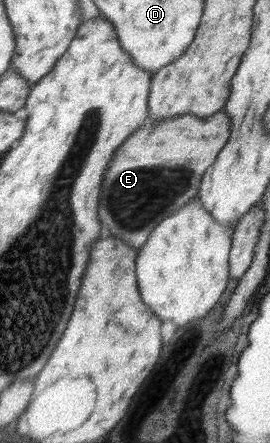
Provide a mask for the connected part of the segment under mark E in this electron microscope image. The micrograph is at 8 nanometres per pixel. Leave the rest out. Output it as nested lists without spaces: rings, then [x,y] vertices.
[[[224,110],[207,118],[183,114],[163,122],[148,120],[113,154],[101,184],[99,220],[104,233],[138,250],[157,224],[183,208],[198,190],[205,171],[231,137],[231,117]]]

